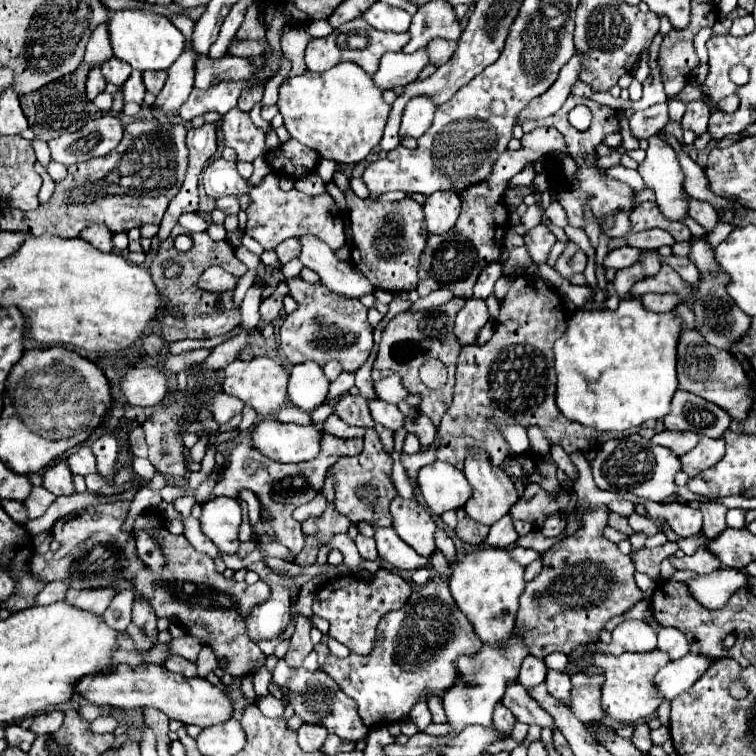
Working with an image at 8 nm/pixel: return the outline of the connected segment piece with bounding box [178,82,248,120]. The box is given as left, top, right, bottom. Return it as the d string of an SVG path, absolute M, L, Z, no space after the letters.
M220 82L208 90L194 88L178 114L184 120L192 120L194 116L204 116L204 112L210 112L210 110L218 114L226 114L230 108L236 106L236 100L242 88L246 86L248 82Z

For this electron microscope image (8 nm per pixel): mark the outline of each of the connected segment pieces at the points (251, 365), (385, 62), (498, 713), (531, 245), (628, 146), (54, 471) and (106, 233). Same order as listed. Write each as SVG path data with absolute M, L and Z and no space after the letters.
M254 358L242 362L242 374L230 372L224 378L224 392L240 398L244 404L256 408L260 416L274 414L286 402L288 372L270 358Z
M416 50L414 54L388 52L382 56L376 74L372 74L372 80L380 90L394 90L398 86L414 82L426 64L428 64L426 50Z
M500 704L500 706L496 706L496 710L494 710L494 724L496 724L496 728L504 730L506 736L510 736L512 726L516 724L516 718L514 718L514 714L512 714L504 704Z
M544 222L538 224L536 228L532 228L524 236L524 244L528 246L528 252L536 264L548 260L548 254L550 254L550 248L554 246L554 242L556 242L556 236L552 234L548 224L544 224Z
M620 110L619 113L620 117L620 127L622 130L620 130L620 133L623 138L622 147L625 149L625 151L632 151L639 148L639 143L636 139L634 139L631 135L630 128L629 128L629 118L627 118L624 114L623 110Z
M58 460L50 464L46 470L42 470L42 476L44 476L44 488L56 496L70 496L76 492L72 472L68 470L66 460Z
M90 226L88 230L82 230L82 234L80 234L80 238L84 240L84 242L88 242L88 244L92 244L94 248L98 248L98 250L102 250L102 252L112 252L112 232L106 228L106 226Z

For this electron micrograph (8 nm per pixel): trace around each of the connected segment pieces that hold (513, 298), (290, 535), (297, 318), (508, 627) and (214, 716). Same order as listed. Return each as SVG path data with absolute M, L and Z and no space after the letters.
M520 276L512 282L506 298L502 300L496 330L490 342L484 346L464 346L458 356L454 400L446 410L438 436L442 446L438 460L462 470L466 458L466 446L482 446L492 464L500 466L510 454L510 446L500 432L500 424L518 422L522 426L538 426L550 444L562 446L568 454L580 450L600 448L608 438L608 432L584 428L578 422L566 420L554 402L556 374L554 374L554 342L566 330L566 312L562 298L542 278Z
M324 434L320 440L320 454L316 458L300 464L280 464L262 456L248 444L238 444L230 454L230 464L224 470L222 482L218 482L216 486L230 486L222 490L238 490L238 492L242 488L252 490L258 496L258 500L266 508L270 508L270 514L274 518L282 518L282 544L286 544L294 554L298 554L304 546L304 534L300 528L302 524L292 518L292 510L296 508L296 504L300 506L304 502L310 502L316 496L316 492L320 492L320 488L324 486L324 476L328 466L338 462L342 456L356 456L360 454L360 450L362 450L362 438L340 440L336 436Z
M288 278L290 296L298 302L298 308L286 316L280 326L280 348L290 364L302 364L308 360L328 364L328 360L338 360L342 370L358 370L370 356L372 350L372 326L366 318L366 308L360 300L348 300L326 286L312 286L300 278Z
M484 548L466 554L456 562L456 568L450 576L450 592L456 606L472 622L480 640L488 644L496 644L512 634L518 598L522 596L524 588L524 568L510 558L508 550L500 548Z
M120 664L108 674L90 674L88 678L76 682L76 694L80 696L80 702L108 704L120 710L156 708L168 718L180 720L184 724L196 724L200 728L226 722L232 716L232 702L228 694L212 686L206 678L186 678L180 674L172 674L164 666L156 664L138 666L136 670Z

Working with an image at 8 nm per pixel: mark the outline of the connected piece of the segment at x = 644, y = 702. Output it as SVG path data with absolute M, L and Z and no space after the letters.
M654 650L650 654L592 654L592 666L600 668L606 676L602 684L602 704L606 716L610 716L616 722L622 724L636 724L640 720L652 718L658 710L658 706L664 702L662 696L654 688L654 674L670 662L668 654Z

